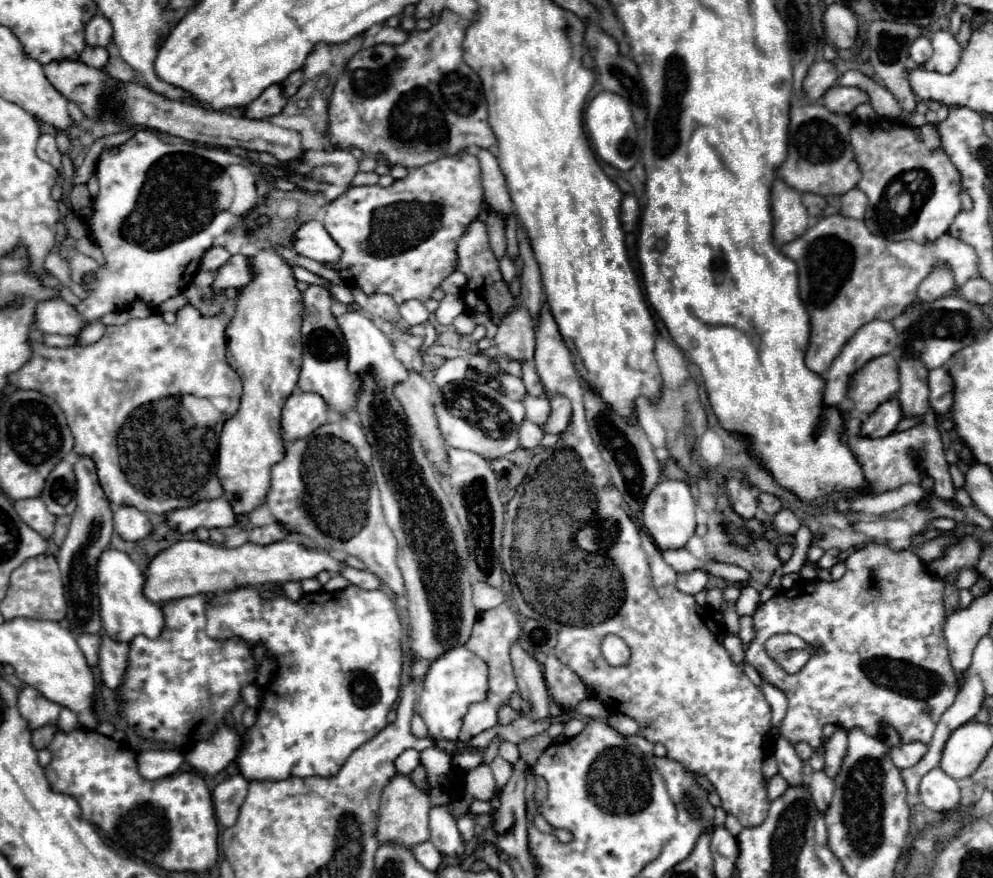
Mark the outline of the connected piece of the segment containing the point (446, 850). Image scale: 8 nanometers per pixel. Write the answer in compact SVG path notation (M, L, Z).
M436 805L430 809L430 841L442 855L462 855L464 841L448 805Z

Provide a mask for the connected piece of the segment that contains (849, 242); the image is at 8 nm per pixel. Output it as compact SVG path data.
M844 215L822 217L796 241L784 243L780 251L798 267L800 299L810 315L810 339L806 349L806 367L824 375L846 345L846 341L862 325L882 319L892 321L916 297L920 281L934 269L938 261L946 261L954 271L956 285L962 287L976 273L976 251L952 235L944 233L932 245L914 241L884 241L868 233L858 219Z

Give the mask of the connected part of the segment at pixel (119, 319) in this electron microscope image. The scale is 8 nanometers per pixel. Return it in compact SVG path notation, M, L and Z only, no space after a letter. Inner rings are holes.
M112 311L112 313L104 315L100 319L100 323L104 323L104 325L120 325L120 323L124 323L128 319L130 319L130 313L128 311Z

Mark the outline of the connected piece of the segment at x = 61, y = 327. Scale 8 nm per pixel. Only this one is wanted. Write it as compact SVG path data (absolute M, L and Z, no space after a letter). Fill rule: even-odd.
M48 299L36 307L36 329L42 333L76 335L82 327L80 313L62 299Z

